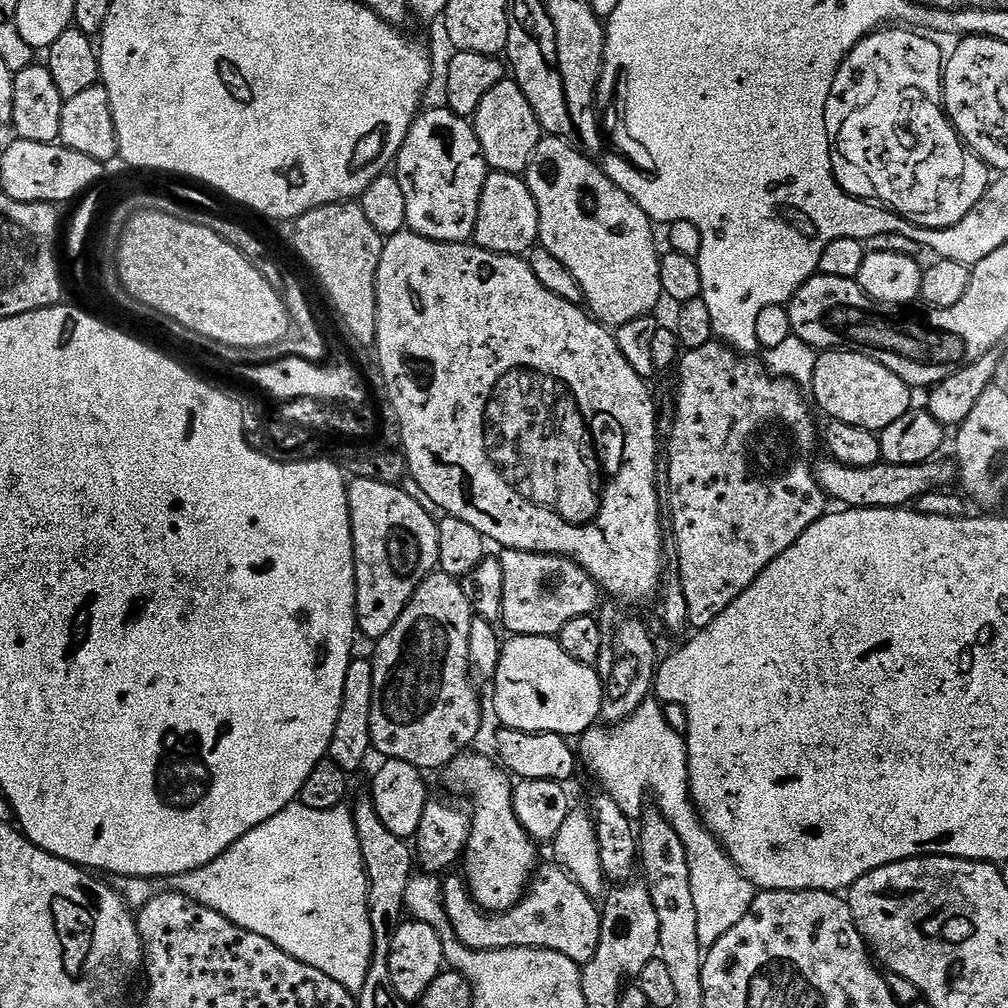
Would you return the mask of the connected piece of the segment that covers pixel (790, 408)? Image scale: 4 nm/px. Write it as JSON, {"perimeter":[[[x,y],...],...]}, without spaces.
{"perimeter":[[[713,342],[713,343],[711,343],[711,344],[707,344],[707,345],[706,345],[706,346],[698,346],[698,347],[697,347],[697,348],[689,348],[689,349],[687,349],[687,351],[685,351],[685,352],[684,352],[684,353],[683,353],[683,355],[681,355],[681,356],[680,356],[680,357],[679,357],[679,360],[678,360],[678,369],[679,369],[679,368],[680,368],[680,385],[678,385],[678,386],[677,386],[677,385],[675,385],[675,388],[674,388],[674,393],[675,393],[675,404],[676,404],[676,416],[675,416],[675,418],[673,418],[673,424],[672,424],[672,426],[671,426],[671,428],[670,428],[670,429],[669,429],[669,430],[667,430],[667,432],[666,432],[666,437],[668,437],[668,498],[667,498],[667,494],[666,494],[666,512],[667,512],[667,515],[668,515],[668,512],[669,512],[669,514],[670,514],[670,515],[672,515],[672,533],[670,533],[670,536],[671,536],[671,539],[672,539],[672,540],[674,540],[674,541],[675,541],[675,544],[676,544],[676,552],[677,552],[677,558],[678,558],[678,560],[679,560],[679,565],[680,565],[680,576],[681,576],[681,584],[682,584],[682,592],[683,592],[683,593],[684,593],[684,594],[685,594],[685,598],[686,598],[686,614],[687,614],[687,615],[688,615],[688,624],[689,624],[689,625],[691,625],[691,627],[693,627],[693,626],[694,626],[694,627],[693,627],[693,629],[696,629],[696,630],[699,630],[699,629],[702,629],[702,628],[705,628],[705,627],[706,627],[706,626],[710,626],[710,622],[714,622],[714,618],[718,618],[718,614],[722,614],[722,610],[726,610],[726,606],[730,606],[730,602],[734,602],[734,598],[738,598],[738,594],[742,594],[742,593],[743,593],[743,592],[744,592],[744,591],[745,591],[745,590],[746,590],[746,589],[747,589],[747,588],[748,588],[748,587],[750,587],[750,586],[751,586],[751,584],[752,584],[752,583],[754,583],[754,581],[755,581],[755,580],[756,580],[756,579],[757,579],[757,578],[758,578],[758,574],[762,574],[762,570],[766,570],[766,566],[770,566],[770,562],[774,562],[774,558],[778,558],[778,554],[782,554],[782,553],[783,553],[783,552],[785,552],[785,550],[786,550],[786,549],[788,549],[788,548],[789,548],[789,547],[790,547],[790,546],[794,546],[794,542],[795,542],[795,541],[796,541],[796,540],[797,540],[797,538],[799,538],[799,537],[800,537],[800,536],[801,536],[801,534],[803,534],[803,533],[804,533],[804,532],[805,532],[805,531],[806,531],[806,530],[807,530],[807,529],[808,529],[808,528],[809,528],[809,527],[810,527],[810,526],[811,526],[811,525],[812,525],[812,523],[813,523],[813,522],[814,522],[814,521],[815,521],[815,520],[818,520],[818,519],[820,519],[820,517],[821,517],[821,516],[823,516],[823,515],[825,515],[825,512],[826,512],[826,507],[825,507],[825,508],[824,508],[824,504],[825,504],[825,505],[826,505],[826,497],[825,497],[825,495],[824,495],[824,492],[823,492],[823,490],[821,490],[821,488],[820,488],[820,487],[819,487],[819,486],[818,486],[818,482],[817,482],[817,481],[816,481],[816,474],[815,474],[815,471],[814,471],[814,464],[813,464],[813,461],[812,461],[812,459],[813,459],[813,456],[812,456],[812,451],[814,451],[814,450],[815,450],[815,448],[816,448],[816,444],[817,444],[817,448],[818,448],[818,428],[817,428],[817,432],[816,432],[816,424],[815,424],[815,422],[814,422],[814,421],[812,421],[812,414],[811,414],[811,412],[810,412],[810,411],[809,411],[809,410],[808,410],[808,404],[807,404],[807,402],[806,402],[806,401],[804,401],[804,398],[803,398],[803,396],[802,396],[802,395],[801,395],[801,394],[800,394],[800,392],[802,392],[802,388],[801,388],[801,385],[799,385],[799,384],[795,384],[795,383],[793,383],[793,381],[792,381],[792,380],[786,380],[786,379],[780,379],[780,378],[779,378],[779,377],[777,377],[777,376],[773,376],[773,375],[772,375],[772,374],[771,374],[771,372],[769,372],[769,371],[768,371],[768,369],[767,369],[767,368],[765,368],[765,366],[764,366],[764,364],[763,364],[763,363],[761,363],[761,361],[760,361],[760,360],[759,360],[759,359],[756,359],[756,360],[752,360],[752,359],[756,359],[756,358],[753,358],[753,357],[752,357],[752,356],[751,356],[751,355],[748,355],[748,354],[741,354],[741,353],[739,353],[739,352],[737,352],[737,351],[735,351],[735,350],[733,350],[733,349],[731,349],[731,348],[729,348],[729,347],[728,347],[728,345],[727,345],[727,344],[725,344],[725,343],[723,343],[723,342]]]}

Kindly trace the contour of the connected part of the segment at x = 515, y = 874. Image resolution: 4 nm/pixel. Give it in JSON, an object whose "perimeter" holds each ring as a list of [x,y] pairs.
{"perimeter":[[[472,754],[457,756],[446,769],[450,787],[456,787],[460,792],[480,792],[480,809],[477,810],[476,816],[474,812],[474,819],[470,824],[470,839],[466,849],[466,860],[468,856],[466,880],[470,885],[471,897],[480,907],[491,913],[502,912],[513,907],[524,896],[529,880],[538,864],[538,860],[536,860],[537,845],[529,836],[528,831],[518,822],[516,812],[512,808],[514,784],[509,773],[491,755],[489,755],[490,757],[468,755]]]}

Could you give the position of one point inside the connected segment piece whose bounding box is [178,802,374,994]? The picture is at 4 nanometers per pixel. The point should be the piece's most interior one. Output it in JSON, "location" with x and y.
{"location":[298,878]}

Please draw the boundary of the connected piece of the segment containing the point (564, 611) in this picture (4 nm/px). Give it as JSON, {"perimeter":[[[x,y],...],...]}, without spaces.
{"perimeter":[[[545,552],[499,553],[502,562],[502,624],[518,636],[555,637],[574,618],[593,615],[598,586],[580,564]]]}

